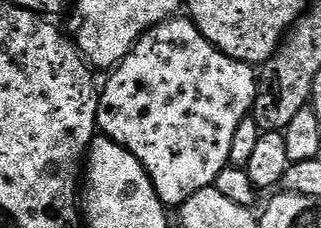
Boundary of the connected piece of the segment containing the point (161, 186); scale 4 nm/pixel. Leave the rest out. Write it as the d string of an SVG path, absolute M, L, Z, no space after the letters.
M176 16L167 19L162 26L156 26L150 34L140 38L139 42L127 57L110 71L108 80L101 86L99 94L99 111L95 117L97 130L102 137L109 138L118 146L123 146L131 153L138 162L145 168L145 172L151 178L153 188L157 196L163 201L164 207L178 208L183 205L189 196L201 192L206 186L214 186L217 176L222 170L226 170L231 161L231 149L233 148L233 135L237 128L244 122L255 109L255 97L259 91L260 79L256 71L245 62L238 62L235 58L222 54L212 42L195 27L195 23L187 16Z

